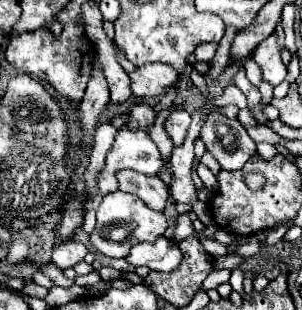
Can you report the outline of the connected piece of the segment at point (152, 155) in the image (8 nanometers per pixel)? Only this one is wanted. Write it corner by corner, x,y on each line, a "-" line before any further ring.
120,127
120,129
118,129
116,139
114,139
114,145
112,145
112,149
110,149
108,155
106,155
106,165
104,165
104,169
102,169
100,175
98,175
97,195
94,196
92,203
89,204
88,211
85,214
82,229
87,232
87,234
90,234
95,228
96,210
102,202
104,195
118,189
116,173
122,171
122,169
132,169
132,171
138,171
138,173
144,173
144,175
158,175
158,171
162,169
162,157
160,157
158,147
152,143
152,139
150,139
146,133
134,131
134,129
126,129
126,127

